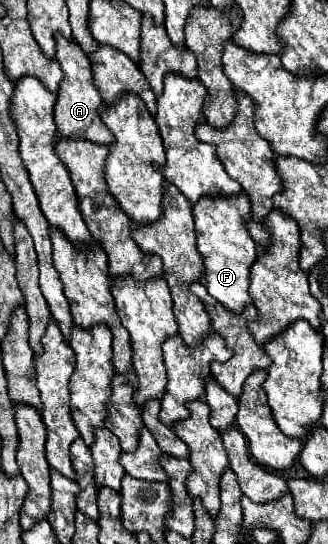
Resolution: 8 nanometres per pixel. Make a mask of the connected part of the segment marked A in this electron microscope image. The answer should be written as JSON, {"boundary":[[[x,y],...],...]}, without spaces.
{"boundary":[[[57,36],[57,56],[55,58],[61,64],[61,70],[65,74],[59,84],[59,94],[57,94],[57,104],[55,104],[55,124],[59,128],[59,134],[63,138],[83,138],[83,140],[111,146],[113,136],[101,120],[101,110],[105,108],[105,102],[101,98],[101,92],[95,88],[89,58],[83,54],[83,50],[79,48],[77,42],[65,40],[63,36]]]}

